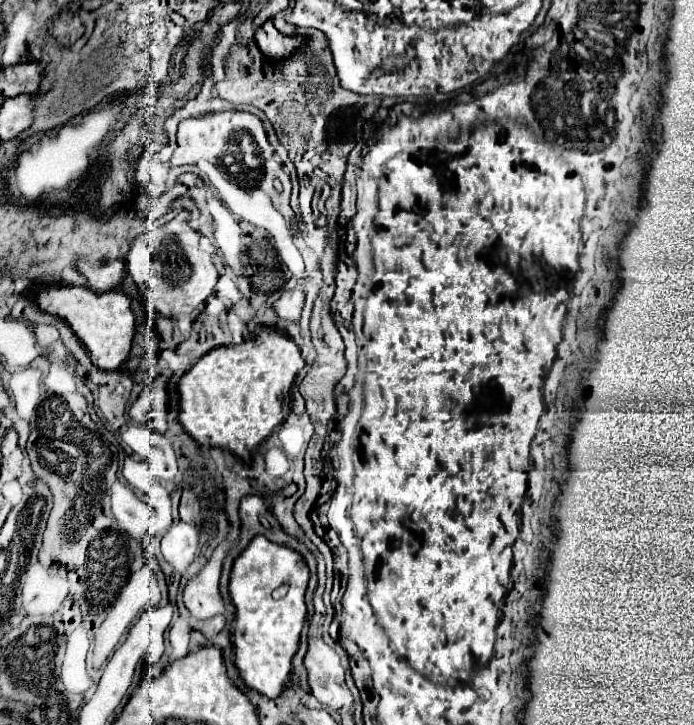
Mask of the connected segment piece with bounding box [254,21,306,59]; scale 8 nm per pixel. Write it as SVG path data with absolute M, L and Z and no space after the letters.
M272 21L262 25L254 37L256 37L256 43L266 59L286 59L286 57L294 55L306 43L306 39L300 35L296 35L296 37L282 35L272 25Z

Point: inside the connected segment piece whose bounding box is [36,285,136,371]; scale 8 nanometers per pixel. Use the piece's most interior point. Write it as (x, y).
(104, 322)

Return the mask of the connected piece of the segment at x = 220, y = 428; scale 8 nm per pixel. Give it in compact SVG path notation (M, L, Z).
M258 329L254 339L240 345L222 345L206 353L184 377L180 379L180 423L200 443L208 447L228 449L240 459L246 459L256 445L260 445L290 413L290 387L298 371L306 365L300 347L276 329Z

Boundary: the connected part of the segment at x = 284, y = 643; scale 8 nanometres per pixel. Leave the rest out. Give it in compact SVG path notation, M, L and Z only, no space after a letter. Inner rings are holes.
M264 535L254 537L250 547L246 547L246 551L234 561L232 567L230 595L236 605L234 661L244 683L268 699L274 699L282 693L284 683L292 671L292 657L298 651L300 631L308 615L304 603L308 577L308 565L298 551L276 545ZM276 583L288 583L290 591L287 584L276 589Z

